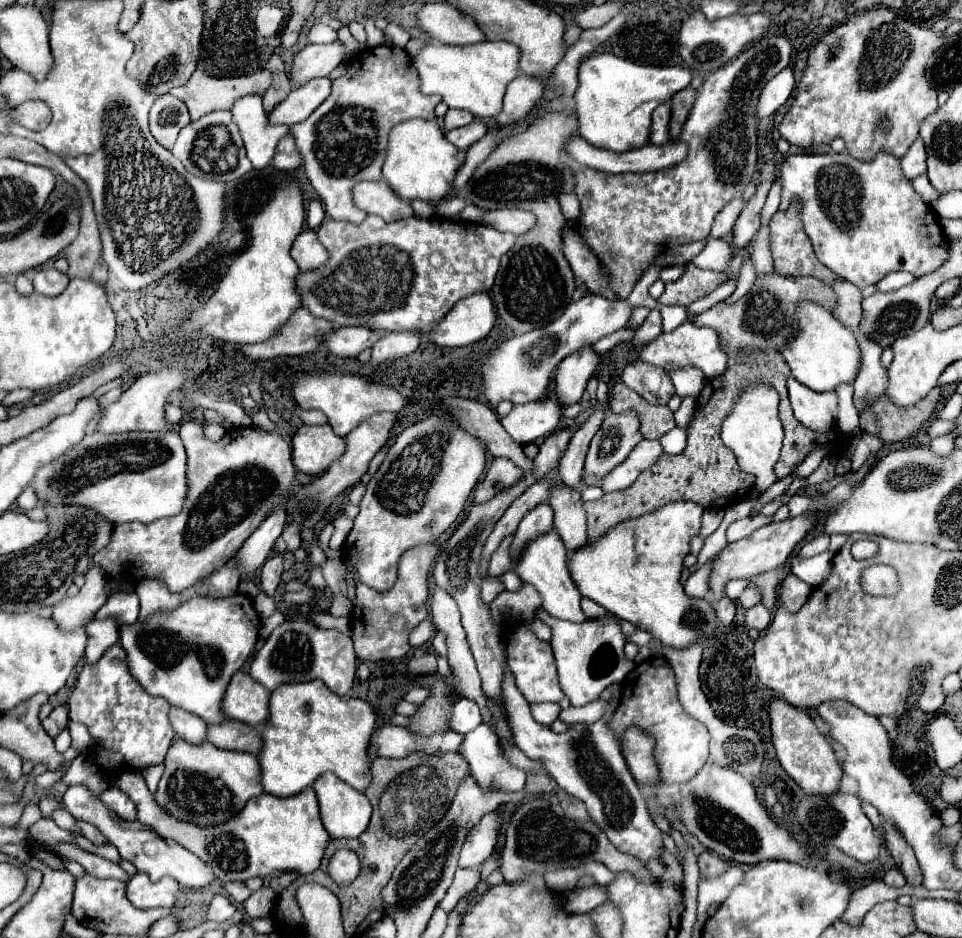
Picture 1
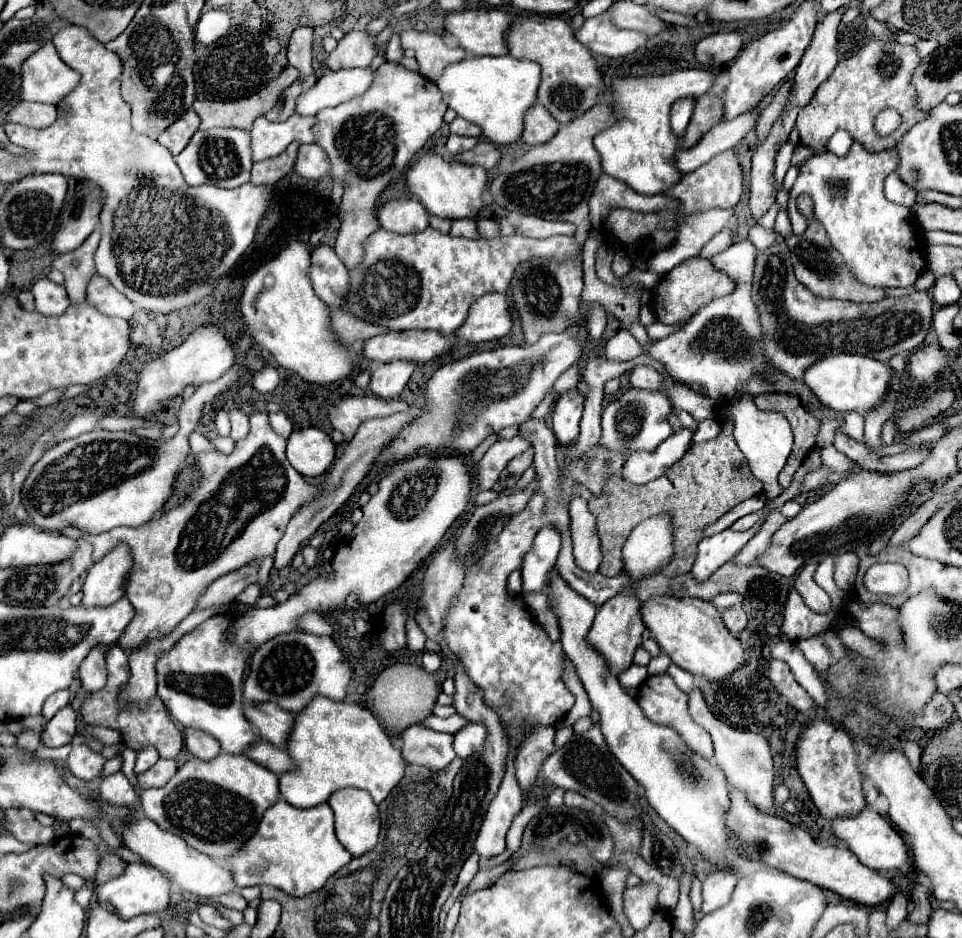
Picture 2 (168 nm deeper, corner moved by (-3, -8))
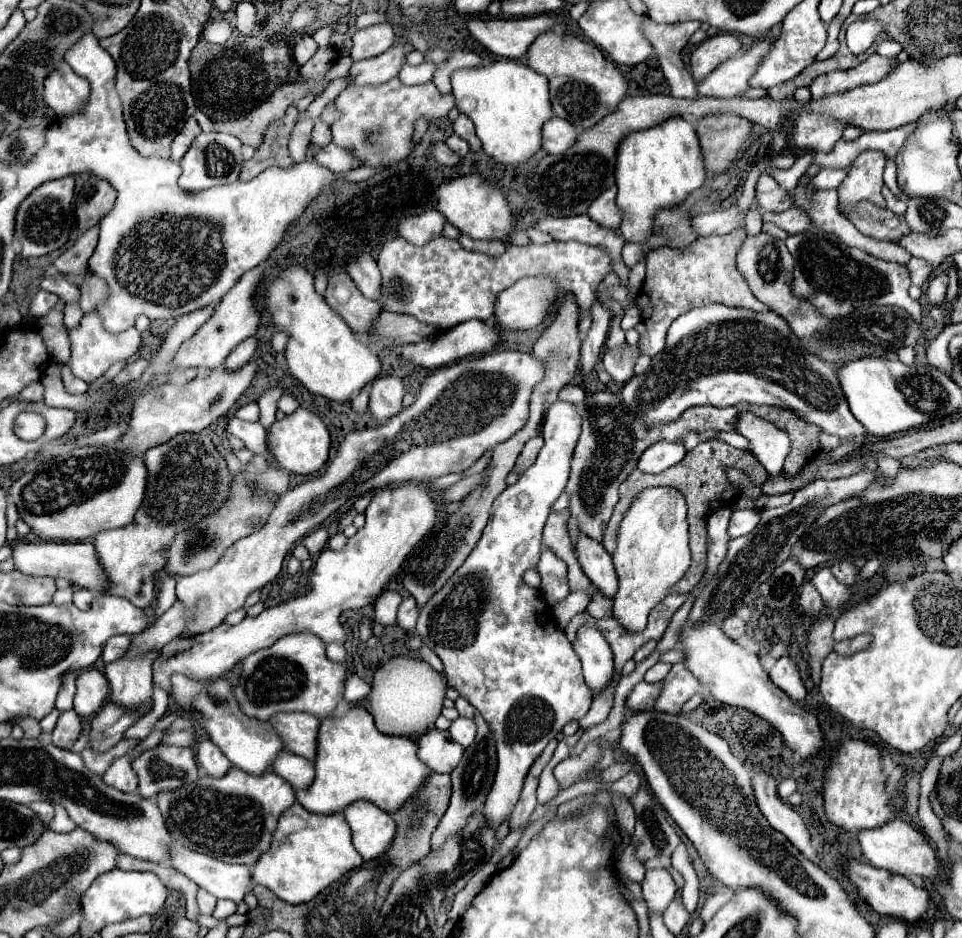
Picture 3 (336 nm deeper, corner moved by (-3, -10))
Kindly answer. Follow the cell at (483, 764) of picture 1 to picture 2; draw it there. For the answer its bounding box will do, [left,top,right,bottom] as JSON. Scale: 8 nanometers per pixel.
[454,723,486,759]

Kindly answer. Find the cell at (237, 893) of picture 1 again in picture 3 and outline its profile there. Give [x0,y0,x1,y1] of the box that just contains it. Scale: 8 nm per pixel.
[214,899,238,919]

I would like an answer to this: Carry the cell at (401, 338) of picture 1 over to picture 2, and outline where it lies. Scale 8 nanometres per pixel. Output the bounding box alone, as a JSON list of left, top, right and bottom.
[370,361,416,399]

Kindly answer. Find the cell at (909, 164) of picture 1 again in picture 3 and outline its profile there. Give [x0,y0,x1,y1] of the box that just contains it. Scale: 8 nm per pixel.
[882,187,906,213]

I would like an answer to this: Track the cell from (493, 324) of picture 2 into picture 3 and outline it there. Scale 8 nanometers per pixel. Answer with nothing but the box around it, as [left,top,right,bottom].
[492,277,558,331]

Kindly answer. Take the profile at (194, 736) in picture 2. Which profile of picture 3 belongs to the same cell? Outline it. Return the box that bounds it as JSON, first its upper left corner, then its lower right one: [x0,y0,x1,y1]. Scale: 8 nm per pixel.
[196,739,232,777]

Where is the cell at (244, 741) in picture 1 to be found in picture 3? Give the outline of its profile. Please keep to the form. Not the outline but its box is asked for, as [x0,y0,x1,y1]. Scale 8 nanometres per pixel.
[272,751,314,789]

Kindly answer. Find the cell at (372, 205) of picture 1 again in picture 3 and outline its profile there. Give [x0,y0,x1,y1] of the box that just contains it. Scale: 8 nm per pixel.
[396,209,444,245]

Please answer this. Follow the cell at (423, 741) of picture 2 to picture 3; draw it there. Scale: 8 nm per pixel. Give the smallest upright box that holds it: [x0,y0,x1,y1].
[416,729,464,773]

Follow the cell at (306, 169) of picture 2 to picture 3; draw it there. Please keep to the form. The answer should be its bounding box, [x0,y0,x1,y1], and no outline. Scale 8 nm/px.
[312,143,360,173]

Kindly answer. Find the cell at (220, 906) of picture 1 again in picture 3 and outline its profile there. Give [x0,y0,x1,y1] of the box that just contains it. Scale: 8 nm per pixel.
[198,889,216,915]

